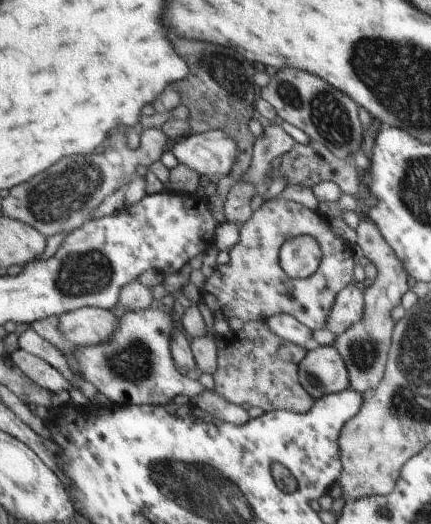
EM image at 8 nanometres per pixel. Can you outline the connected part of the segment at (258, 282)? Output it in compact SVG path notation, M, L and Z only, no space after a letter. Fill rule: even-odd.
M280 198L265 201L261 205L261 209L252 213L251 219L241 225L239 243L227 250L229 261L217 265L211 277L203 285L201 296L206 298L207 305L216 315L215 318L228 321L232 317L237 317L243 322L265 322L275 315L291 315L308 328L312 328L313 331L325 329L328 326L329 314L332 313L340 292L351 283L358 285L355 280L357 279L357 251L361 251L361 247L358 247L357 243L349 245L349 243L341 241L333 233L331 225L327 223L325 217L329 217L329 215L325 215L320 210L311 211L311 209L293 201ZM302 235L309 235L316 239L320 244L323 257L319 269L309 278L292 279L280 264L280 251L284 244L289 242L289 239Z

